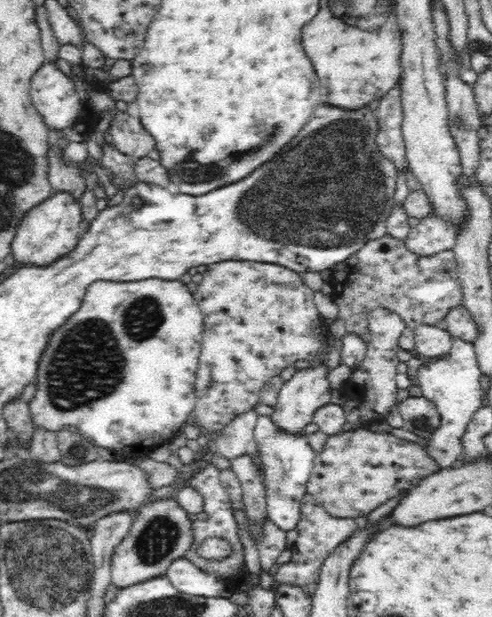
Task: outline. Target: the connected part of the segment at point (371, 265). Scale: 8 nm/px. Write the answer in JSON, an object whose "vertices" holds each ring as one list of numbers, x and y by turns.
{"vertices":[[385,234,367,242,345,262,331,268,330,285,338,307,338,317,345,321,349,334,359,336,368,343,367,317,377,308,395,312,405,322,398,346,405,351,415,347,414,334,417,326,442,325,452,307,462,305,462,287,458,278,458,265,454,251,445,250,424,256,417,255,403,240]]}

